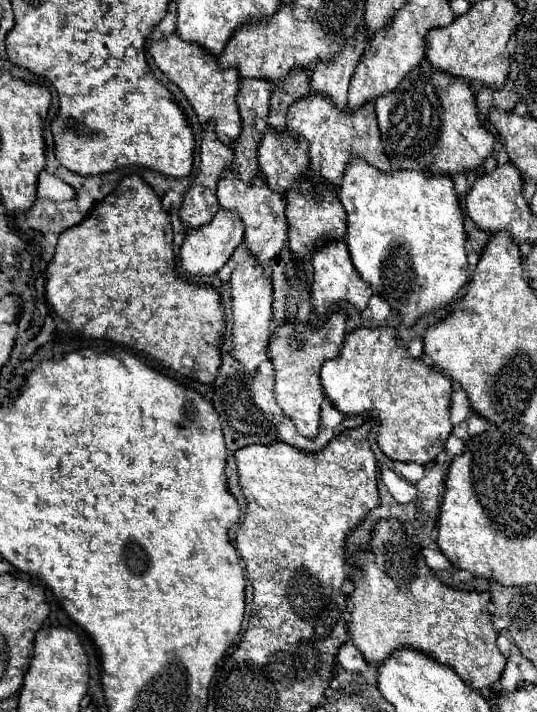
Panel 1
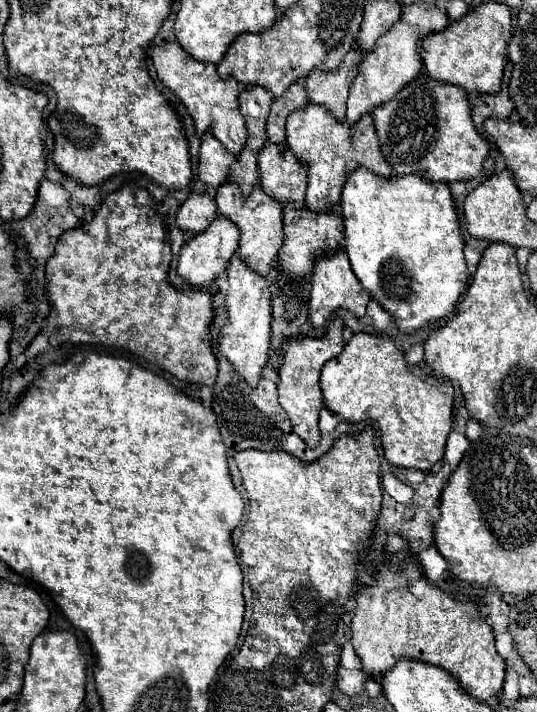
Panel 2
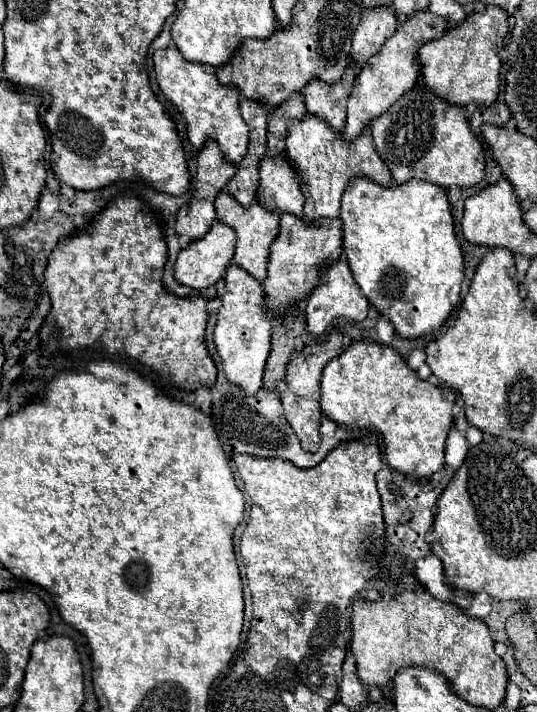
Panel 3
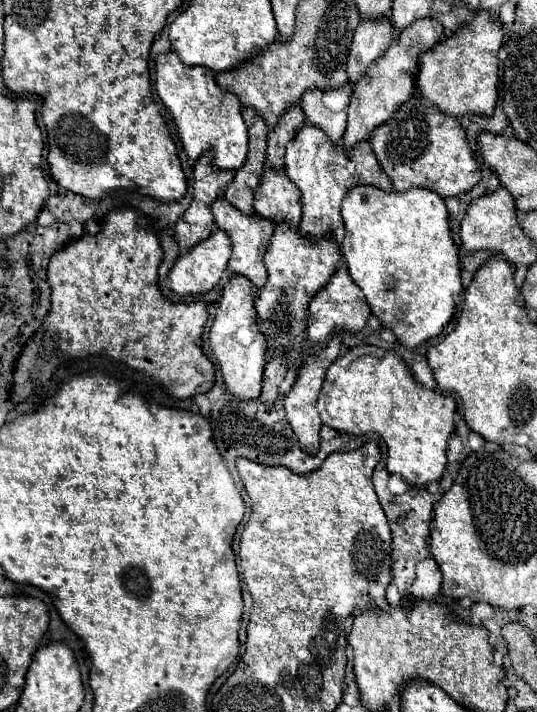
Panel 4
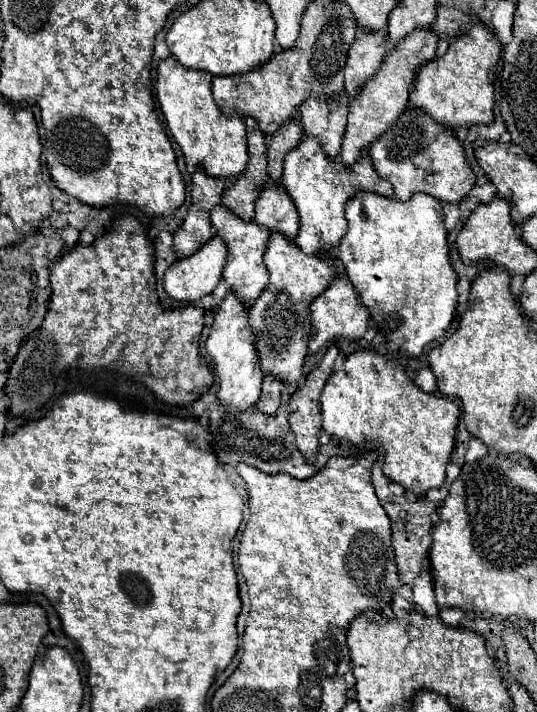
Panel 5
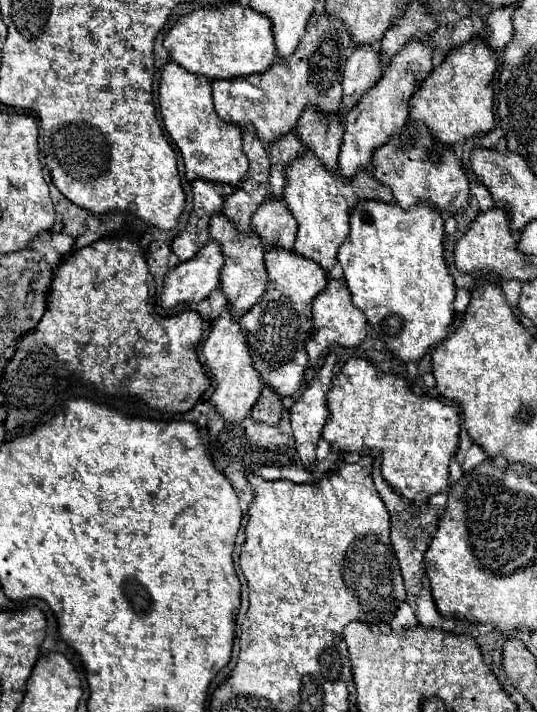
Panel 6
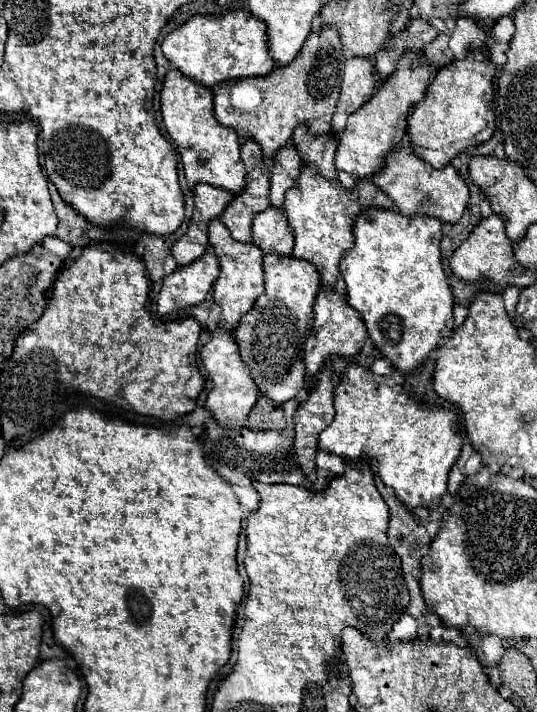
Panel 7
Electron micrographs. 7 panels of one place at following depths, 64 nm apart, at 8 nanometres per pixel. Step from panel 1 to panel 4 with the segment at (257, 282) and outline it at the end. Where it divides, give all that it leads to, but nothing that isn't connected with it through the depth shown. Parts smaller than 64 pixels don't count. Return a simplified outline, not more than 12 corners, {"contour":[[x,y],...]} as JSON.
{"contour":[[244,276],[224,286],[210,350],[224,392],[260,396],[266,340],[258,290]]}

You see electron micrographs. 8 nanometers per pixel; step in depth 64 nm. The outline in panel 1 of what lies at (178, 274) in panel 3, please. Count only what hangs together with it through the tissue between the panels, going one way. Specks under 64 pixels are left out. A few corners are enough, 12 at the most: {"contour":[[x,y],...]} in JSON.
{"contour":[[218,210],[188,232],[182,272],[218,274],[244,238],[242,222]]}

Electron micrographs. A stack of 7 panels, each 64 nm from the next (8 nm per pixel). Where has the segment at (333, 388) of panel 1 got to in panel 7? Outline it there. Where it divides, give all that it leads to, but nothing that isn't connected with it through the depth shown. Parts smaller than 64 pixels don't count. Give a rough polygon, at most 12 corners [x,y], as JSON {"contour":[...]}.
{"contour":[[350,364],[318,450],[376,460],[408,510],[446,494],[458,416]]}

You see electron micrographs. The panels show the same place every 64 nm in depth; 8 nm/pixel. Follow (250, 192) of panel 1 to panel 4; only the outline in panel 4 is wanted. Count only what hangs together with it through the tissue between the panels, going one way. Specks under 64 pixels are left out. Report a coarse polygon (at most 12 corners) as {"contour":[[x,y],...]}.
{"contour":[[212,204],[214,222],[232,240],[230,276],[266,284],[264,252],[272,222]]}

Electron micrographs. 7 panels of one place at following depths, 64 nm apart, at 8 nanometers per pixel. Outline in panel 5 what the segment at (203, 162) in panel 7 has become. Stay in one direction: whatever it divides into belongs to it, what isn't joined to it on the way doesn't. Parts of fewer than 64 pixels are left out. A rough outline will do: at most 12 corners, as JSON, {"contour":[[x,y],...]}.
{"contour":[[174,56],[158,102],[188,174],[238,178],[244,120],[220,114],[208,72]]}

